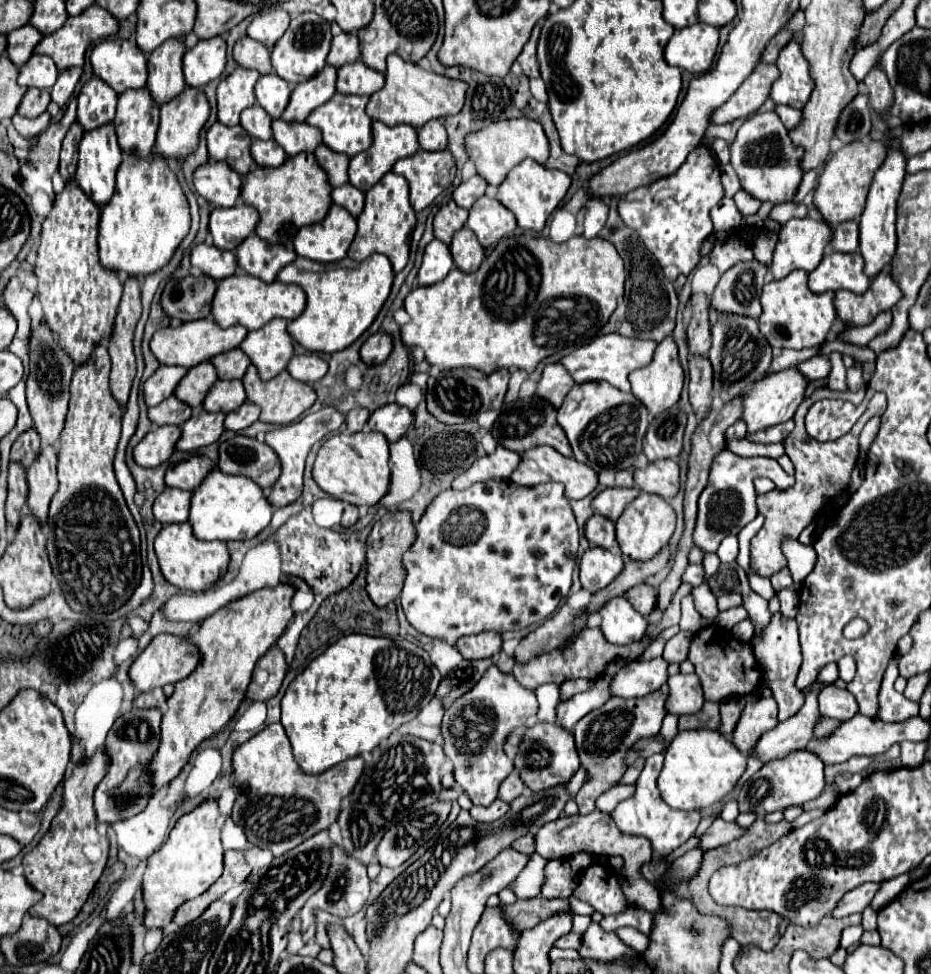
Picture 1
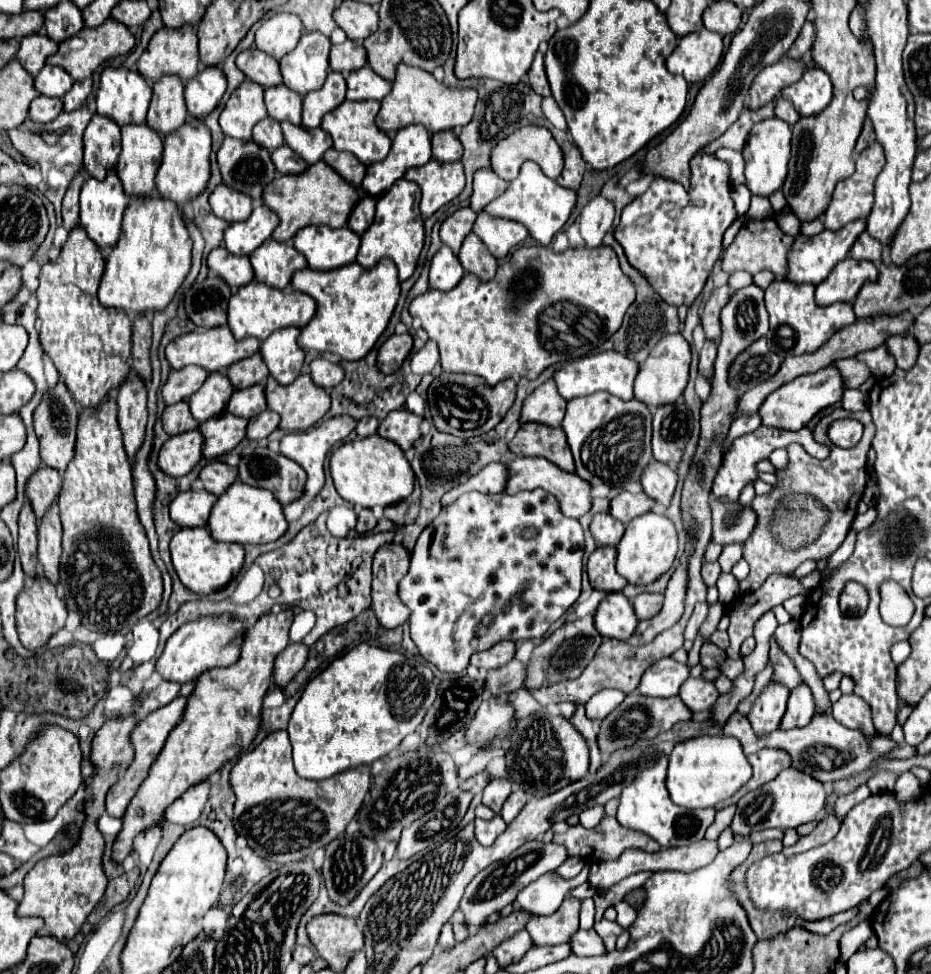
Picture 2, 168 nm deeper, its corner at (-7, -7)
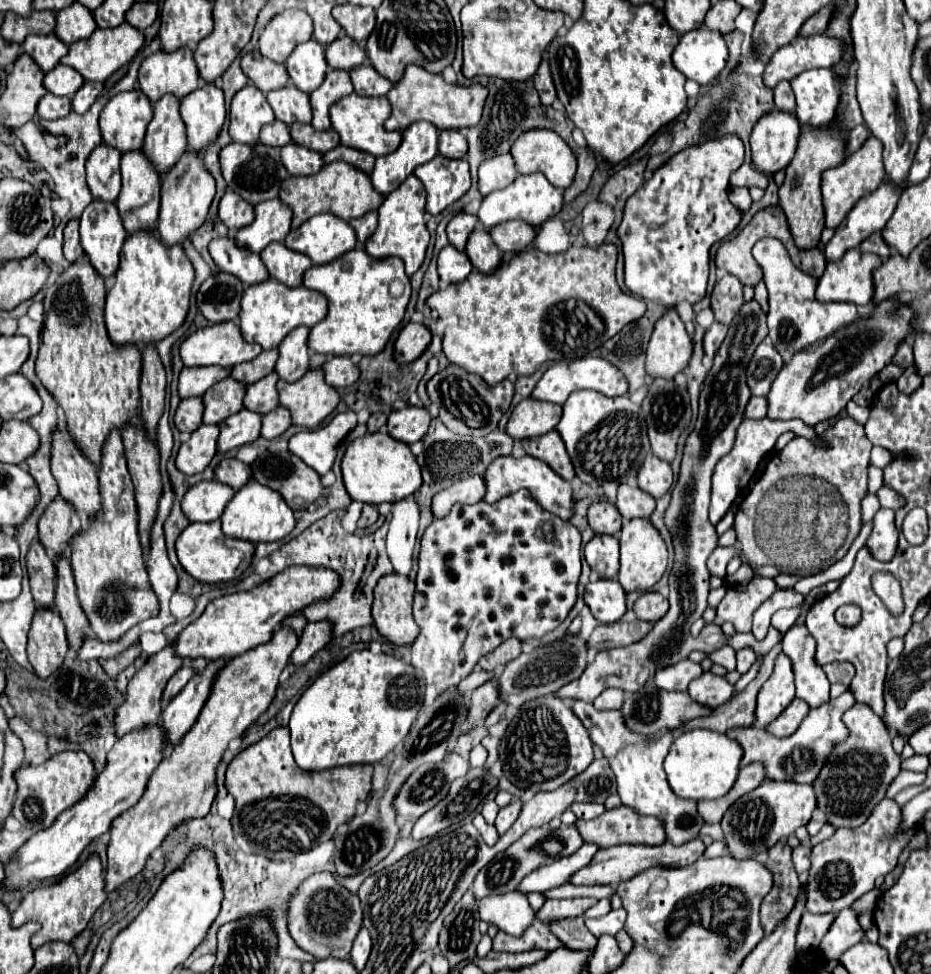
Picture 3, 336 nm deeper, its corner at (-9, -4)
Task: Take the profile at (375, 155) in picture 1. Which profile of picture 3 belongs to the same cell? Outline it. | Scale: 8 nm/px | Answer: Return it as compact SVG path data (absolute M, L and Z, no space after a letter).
M416 121L404 131L402 143L394 153L376 159L370 175L374 189L382 195L392 193L418 165L430 161L436 153L438 129L428 121Z

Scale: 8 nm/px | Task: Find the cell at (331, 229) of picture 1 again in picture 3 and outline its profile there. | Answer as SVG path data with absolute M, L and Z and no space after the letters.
M320 213L308 219L302 227L292 229L284 239L292 251L304 253L316 265L330 263L356 247L354 229L332 213Z

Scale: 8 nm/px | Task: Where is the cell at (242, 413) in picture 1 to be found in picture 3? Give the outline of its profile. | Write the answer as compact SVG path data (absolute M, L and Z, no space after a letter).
M276 407L274 411L266 413L262 419L262 437L264 439L280 437L290 425L292 425L290 411L286 407Z

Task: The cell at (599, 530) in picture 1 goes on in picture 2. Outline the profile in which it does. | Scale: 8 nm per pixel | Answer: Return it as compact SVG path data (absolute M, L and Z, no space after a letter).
M604 512L592 518L590 532L598 546L616 546L624 536L624 524L612 518L608 512Z

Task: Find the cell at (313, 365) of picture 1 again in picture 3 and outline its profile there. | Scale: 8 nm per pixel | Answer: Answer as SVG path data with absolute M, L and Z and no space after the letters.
M334 357L332 361L326 361L324 373L326 373L326 383L336 387L338 391L356 383L360 377L360 369L350 361L350 357Z

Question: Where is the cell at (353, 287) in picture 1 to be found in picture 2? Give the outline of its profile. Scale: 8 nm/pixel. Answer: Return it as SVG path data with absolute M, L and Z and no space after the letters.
M388 258L366 270L352 262L344 268L320 272L304 268L292 276L292 288L316 300L316 316L302 328L298 344L302 350L318 350L338 354L342 360L360 360L376 344L386 330L392 310L400 296L400 280L396 264Z

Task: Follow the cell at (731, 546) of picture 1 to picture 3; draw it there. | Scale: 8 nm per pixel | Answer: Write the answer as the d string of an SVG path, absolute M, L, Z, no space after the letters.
M740 567L734 575L728 575L728 581L730 581L732 585L746 585L750 579L752 579L750 567Z

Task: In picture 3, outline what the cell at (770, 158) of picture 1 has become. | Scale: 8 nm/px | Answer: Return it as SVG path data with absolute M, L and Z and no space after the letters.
M778 109L758 119L750 135L754 167L766 175L774 175L784 169L794 157L800 137L800 123L794 113L782 113Z

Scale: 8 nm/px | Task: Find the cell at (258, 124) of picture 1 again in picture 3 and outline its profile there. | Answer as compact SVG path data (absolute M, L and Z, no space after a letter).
M272 121L270 125L266 125L262 131L260 131L260 143L264 145L270 145L270 147L284 147L292 141L290 137L290 129L286 123L282 121Z

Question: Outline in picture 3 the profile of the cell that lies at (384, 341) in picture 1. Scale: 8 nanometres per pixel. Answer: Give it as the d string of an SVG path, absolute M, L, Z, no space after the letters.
M408 323L400 333L398 339L394 343L394 359L398 363L410 363L414 359L418 359L426 347L432 341L432 333L426 325L418 325L418 323Z

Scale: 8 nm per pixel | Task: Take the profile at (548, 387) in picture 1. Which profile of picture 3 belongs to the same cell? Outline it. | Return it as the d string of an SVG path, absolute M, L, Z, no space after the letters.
M524 399L514 407L506 423L506 433L516 441L538 437L552 431L558 425L560 415L562 415L560 405Z

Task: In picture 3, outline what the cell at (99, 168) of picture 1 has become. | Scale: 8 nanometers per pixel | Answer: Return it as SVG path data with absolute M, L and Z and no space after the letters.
M94 199L80 219L80 243L100 277L108 279L116 273L124 239L126 231L118 217L118 207Z

